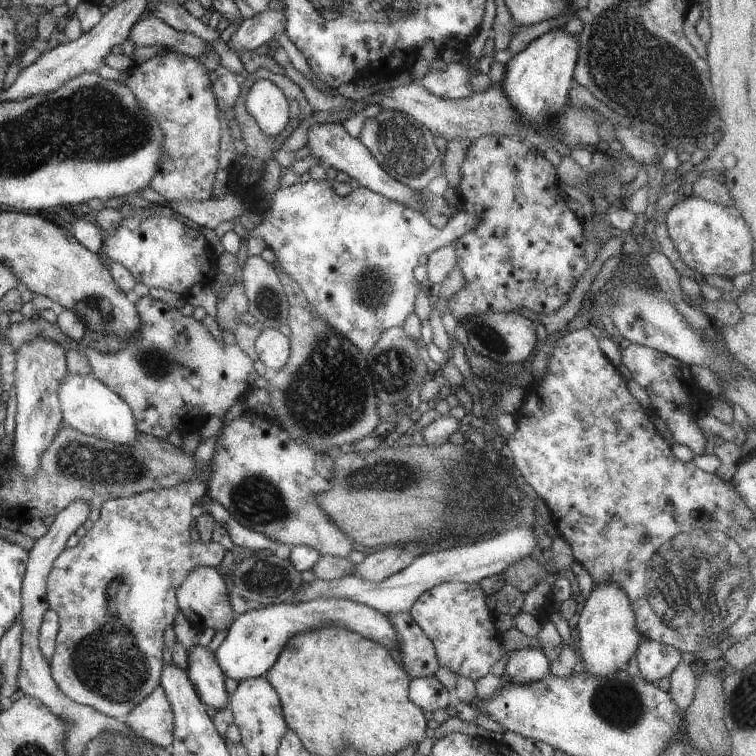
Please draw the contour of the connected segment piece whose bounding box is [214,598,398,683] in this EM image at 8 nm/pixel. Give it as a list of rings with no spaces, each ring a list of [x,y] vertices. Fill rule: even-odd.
[[[316,598],[304,603],[279,603],[237,614],[227,629],[225,638],[215,650],[215,658],[223,674],[238,683],[247,678],[261,677],[275,664],[281,649],[291,636],[323,626],[347,628],[386,649],[398,649],[397,632],[385,614],[353,601]]]

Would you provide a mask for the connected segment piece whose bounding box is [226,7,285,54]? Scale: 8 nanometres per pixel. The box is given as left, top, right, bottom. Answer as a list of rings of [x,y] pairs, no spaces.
[[[282,8],[257,10],[251,18],[243,19],[229,37],[227,48],[241,54],[251,51],[264,42],[271,42],[275,34],[284,29],[285,14]]]

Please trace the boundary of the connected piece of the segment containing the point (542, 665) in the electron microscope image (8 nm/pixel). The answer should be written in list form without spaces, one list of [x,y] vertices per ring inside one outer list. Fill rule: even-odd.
[[[534,646],[508,651],[505,658],[507,660],[503,666],[504,678],[513,684],[537,682],[549,673],[548,660]]]

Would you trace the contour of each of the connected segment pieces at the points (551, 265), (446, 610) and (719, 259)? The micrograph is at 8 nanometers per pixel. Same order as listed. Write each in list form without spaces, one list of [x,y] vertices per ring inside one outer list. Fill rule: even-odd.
[[[479,136],[471,141],[471,146],[467,148],[465,152],[465,158],[459,166],[459,184],[457,184],[458,195],[462,199],[462,210],[467,214],[473,214],[475,211],[479,211],[477,216],[481,218],[481,222],[461,234],[458,238],[453,240],[453,248],[455,248],[455,264],[461,270],[464,278],[464,285],[455,294],[451,295],[448,300],[448,311],[457,320],[458,323],[461,320],[465,320],[467,316],[473,316],[477,312],[514,312],[518,313],[517,310],[525,308],[535,314],[551,314],[551,312],[557,312],[569,298],[569,292],[579,279],[579,276],[585,272],[588,268],[588,264],[585,260],[584,253],[584,237],[582,236],[583,228],[581,222],[573,212],[571,208],[565,206],[565,200],[561,200],[561,196],[557,196],[557,183],[556,178],[556,167],[553,166],[548,160],[543,157],[543,153],[537,151],[537,148],[528,146],[519,139],[513,139],[507,136]]]
[[[444,582],[418,596],[408,610],[414,623],[433,644],[439,667],[446,667],[473,683],[489,673],[491,666],[501,656],[500,634],[493,626],[494,613],[487,610],[485,597],[478,583]]]
[[[691,195],[673,205],[665,216],[667,234],[679,258],[693,272],[701,276],[721,276],[733,279],[737,274],[753,269],[753,235],[743,216],[731,205],[713,204]]]

